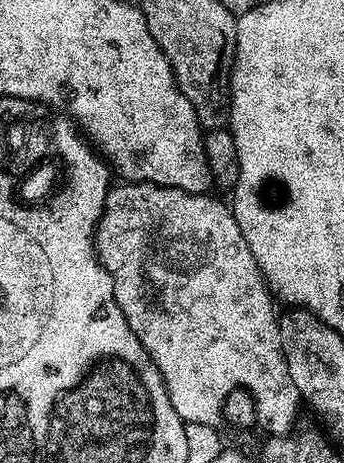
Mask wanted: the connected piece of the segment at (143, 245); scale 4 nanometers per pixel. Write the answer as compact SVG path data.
M124 181L122 184L112 185L111 191L107 193L103 215L95 226L95 255L98 256L105 272L111 277L113 296L121 312L129 320L129 328L133 328L137 340L141 340L141 344L149 352L153 364L157 364L165 380L169 400L173 400L173 408L177 408L177 416L181 416L183 422L196 422L218 427L219 424L215 420L215 398L224 398L223 394L229 396L233 388L244 386L257 404L258 425L271 430L270 433L285 436L294 429L293 424L297 418L299 406L301 410L301 399L289 376L289 368L281 348L277 310L271 307L273 295L267 283L263 281L263 274L259 271L257 260L253 260L253 252L249 252L249 244L245 244L245 236L241 236L241 228L235 219L234 210L226 201L218 202L217 199L211 197L207 194L190 194L172 186L158 186L152 182Z

